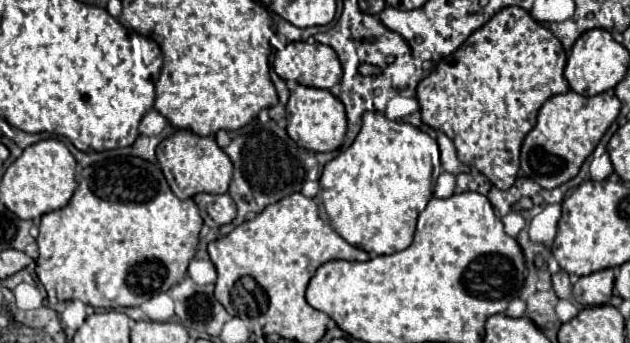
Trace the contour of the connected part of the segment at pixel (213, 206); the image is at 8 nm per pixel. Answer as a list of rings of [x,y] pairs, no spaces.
[[[196,194],[194,202],[200,210],[204,210],[207,217],[203,217],[204,224],[210,228],[220,227],[228,224],[236,218],[236,204],[228,194]]]

